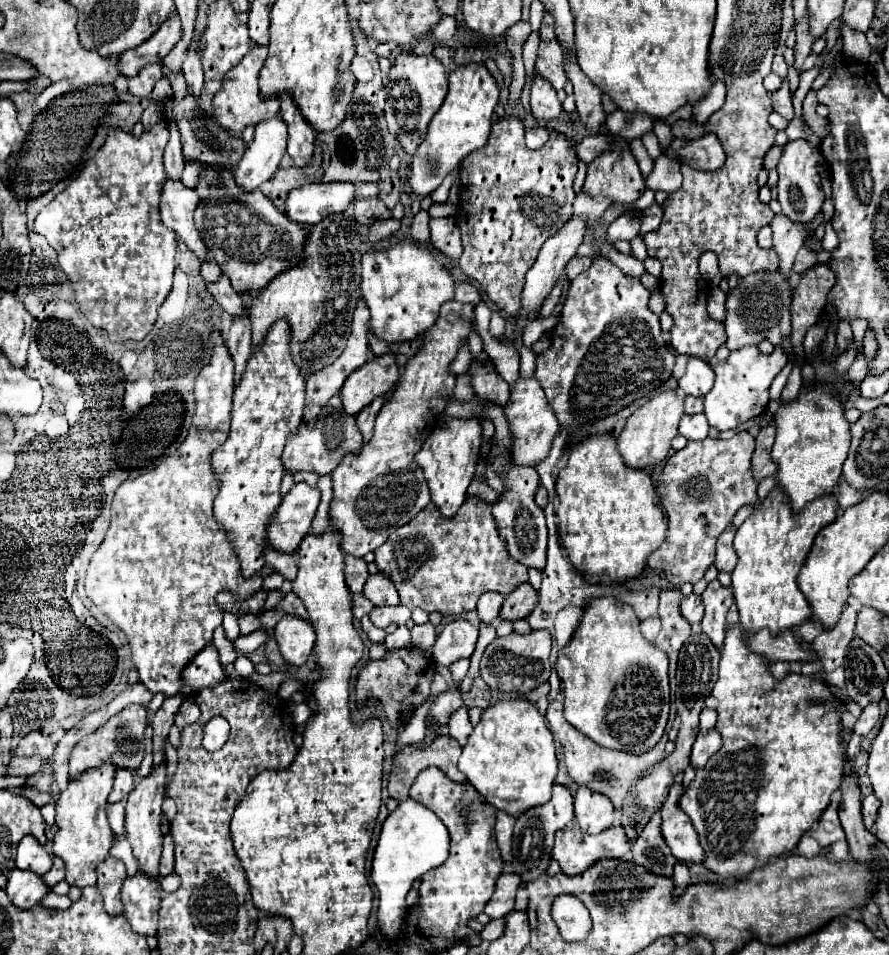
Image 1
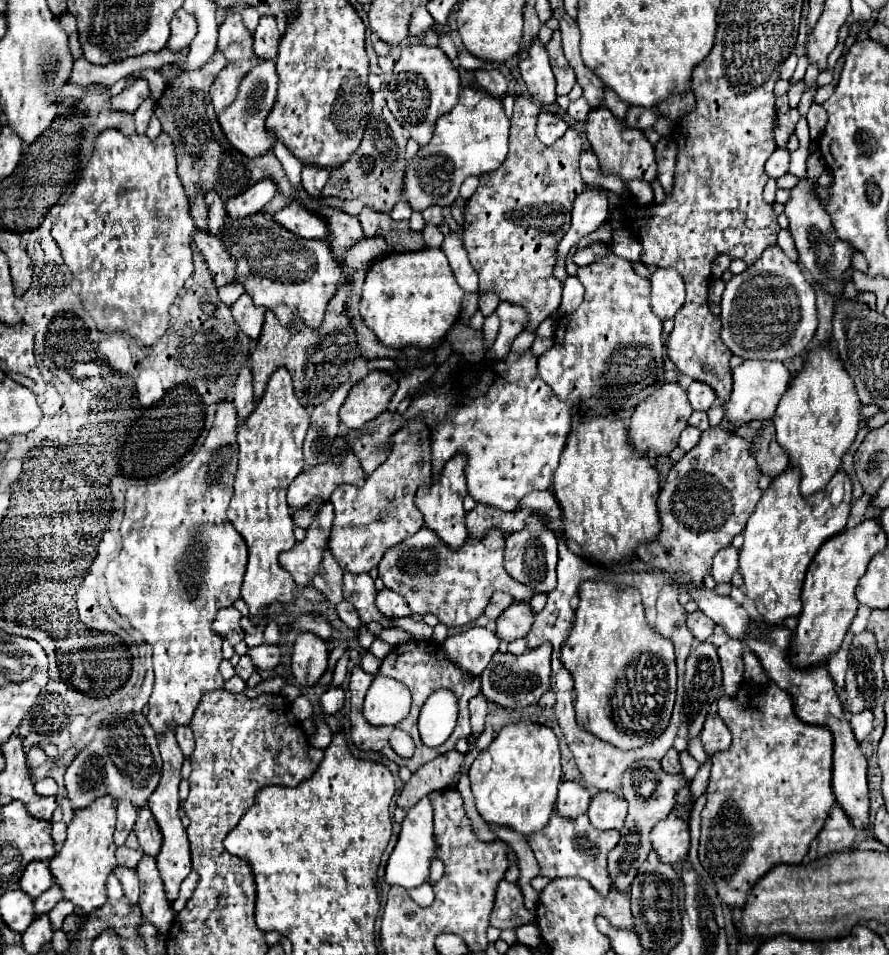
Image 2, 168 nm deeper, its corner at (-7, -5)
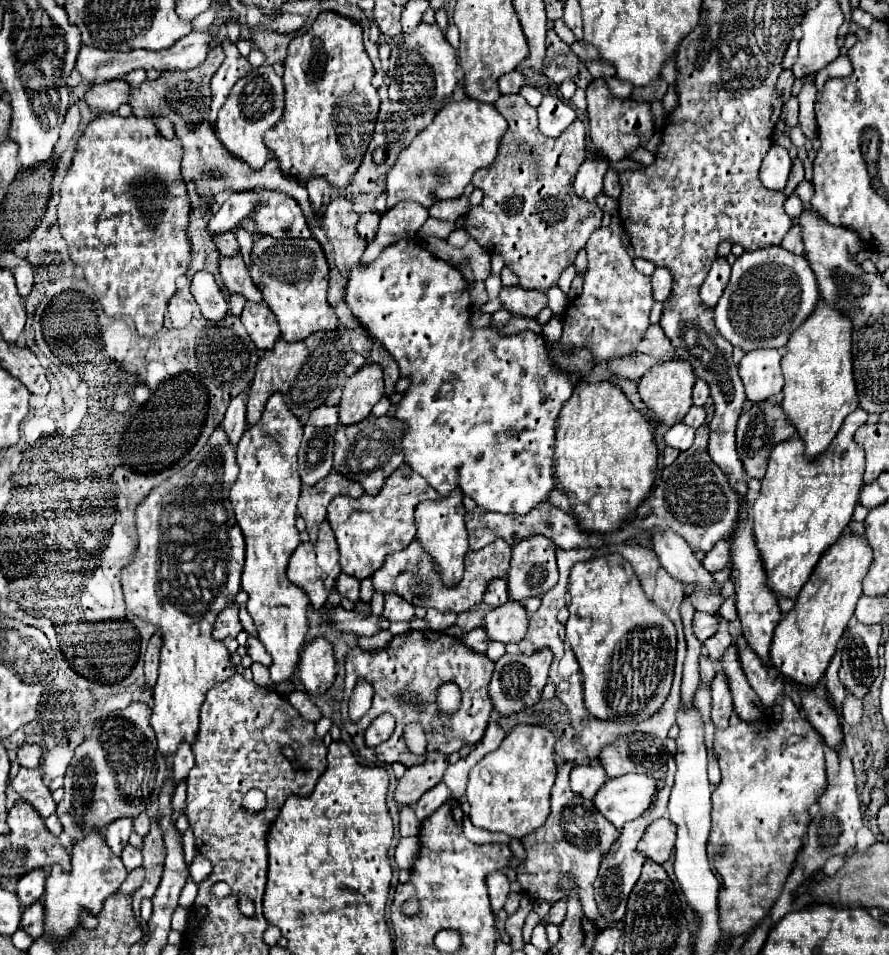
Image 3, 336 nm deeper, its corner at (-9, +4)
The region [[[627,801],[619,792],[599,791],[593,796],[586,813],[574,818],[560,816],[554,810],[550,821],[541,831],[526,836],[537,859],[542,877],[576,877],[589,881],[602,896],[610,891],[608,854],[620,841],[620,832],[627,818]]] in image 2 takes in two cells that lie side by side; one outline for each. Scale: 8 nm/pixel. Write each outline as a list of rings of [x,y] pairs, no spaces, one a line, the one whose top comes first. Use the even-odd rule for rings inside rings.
[[[599,791],[592,797],[586,815],[596,829],[621,832],[627,818],[627,804],[619,792]]]
[[[554,810],[547,826],[526,838],[535,854],[542,877],[548,877],[550,880],[568,876],[585,879],[602,896],[609,894],[608,854],[618,845],[620,832],[596,829],[591,825],[586,813],[565,818]]]

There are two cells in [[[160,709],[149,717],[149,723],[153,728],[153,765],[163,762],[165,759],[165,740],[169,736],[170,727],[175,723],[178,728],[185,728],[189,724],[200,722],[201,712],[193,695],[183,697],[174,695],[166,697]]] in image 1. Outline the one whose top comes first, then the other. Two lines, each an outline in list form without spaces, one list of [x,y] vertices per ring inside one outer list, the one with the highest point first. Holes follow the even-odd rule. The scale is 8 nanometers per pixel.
[[[183,695],[166,697],[160,709],[149,717],[149,723],[153,728],[153,765],[163,762],[165,759],[165,740],[169,736],[170,727],[175,723],[175,716],[182,705]]]
[[[193,695],[183,698],[182,705],[175,716],[175,724],[178,728],[185,728],[189,724],[199,723],[201,718],[200,707],[194,701]]]

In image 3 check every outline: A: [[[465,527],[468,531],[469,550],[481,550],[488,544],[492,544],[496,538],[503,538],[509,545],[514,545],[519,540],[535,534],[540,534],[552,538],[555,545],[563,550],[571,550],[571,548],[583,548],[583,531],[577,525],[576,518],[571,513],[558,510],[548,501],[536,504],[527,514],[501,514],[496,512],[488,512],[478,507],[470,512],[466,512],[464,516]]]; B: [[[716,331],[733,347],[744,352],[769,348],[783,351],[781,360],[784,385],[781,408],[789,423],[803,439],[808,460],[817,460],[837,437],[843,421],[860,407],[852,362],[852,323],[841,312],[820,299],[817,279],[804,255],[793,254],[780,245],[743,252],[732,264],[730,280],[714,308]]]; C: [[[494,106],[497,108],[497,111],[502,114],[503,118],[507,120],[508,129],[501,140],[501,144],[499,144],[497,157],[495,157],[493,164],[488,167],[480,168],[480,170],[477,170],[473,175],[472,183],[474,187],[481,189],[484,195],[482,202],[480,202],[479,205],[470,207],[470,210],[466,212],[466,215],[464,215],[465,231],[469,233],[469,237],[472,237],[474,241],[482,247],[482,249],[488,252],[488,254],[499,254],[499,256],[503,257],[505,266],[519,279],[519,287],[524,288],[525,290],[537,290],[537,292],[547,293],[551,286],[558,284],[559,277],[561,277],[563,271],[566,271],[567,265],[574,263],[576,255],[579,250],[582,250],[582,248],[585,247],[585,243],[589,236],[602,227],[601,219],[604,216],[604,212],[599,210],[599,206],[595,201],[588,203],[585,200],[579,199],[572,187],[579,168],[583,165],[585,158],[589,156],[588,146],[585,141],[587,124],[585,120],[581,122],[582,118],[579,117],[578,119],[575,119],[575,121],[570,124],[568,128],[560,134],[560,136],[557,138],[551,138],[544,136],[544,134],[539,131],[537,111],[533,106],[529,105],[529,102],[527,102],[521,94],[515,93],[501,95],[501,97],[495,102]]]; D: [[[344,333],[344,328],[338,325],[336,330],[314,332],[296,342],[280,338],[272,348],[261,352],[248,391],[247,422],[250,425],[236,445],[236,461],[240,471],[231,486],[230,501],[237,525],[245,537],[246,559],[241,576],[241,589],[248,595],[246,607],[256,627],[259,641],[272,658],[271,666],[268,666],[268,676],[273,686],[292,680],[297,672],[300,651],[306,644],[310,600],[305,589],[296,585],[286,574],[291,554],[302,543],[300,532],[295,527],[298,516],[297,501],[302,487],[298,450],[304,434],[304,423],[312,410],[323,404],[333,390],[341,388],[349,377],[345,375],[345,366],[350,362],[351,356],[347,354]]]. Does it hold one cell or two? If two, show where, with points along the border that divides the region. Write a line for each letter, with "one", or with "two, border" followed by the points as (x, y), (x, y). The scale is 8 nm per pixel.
A: one
B: two, border (820, 299), (814, 310), (789, 337), (783, 350)
C: one
D: two, border (303, 423), (286, 405), (282, 393), (276, 391), (265, 402), (260, 417), (250, 425)

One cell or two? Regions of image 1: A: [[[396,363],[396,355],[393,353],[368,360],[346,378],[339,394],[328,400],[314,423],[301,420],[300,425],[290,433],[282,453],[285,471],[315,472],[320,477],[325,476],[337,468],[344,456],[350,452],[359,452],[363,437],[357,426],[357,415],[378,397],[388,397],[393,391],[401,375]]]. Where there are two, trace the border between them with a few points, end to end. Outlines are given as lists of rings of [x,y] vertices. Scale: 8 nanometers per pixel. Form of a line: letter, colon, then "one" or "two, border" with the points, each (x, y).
A: two, border (339, 394), (342, 406), (350, 414), (356, 415)

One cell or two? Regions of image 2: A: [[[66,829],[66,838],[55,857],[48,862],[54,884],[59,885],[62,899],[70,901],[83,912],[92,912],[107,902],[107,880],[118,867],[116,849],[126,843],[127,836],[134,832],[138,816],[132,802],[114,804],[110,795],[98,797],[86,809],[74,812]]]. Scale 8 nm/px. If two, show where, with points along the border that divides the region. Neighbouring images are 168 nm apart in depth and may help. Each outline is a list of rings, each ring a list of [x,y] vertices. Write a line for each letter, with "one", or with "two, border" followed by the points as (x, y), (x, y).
A: two, border (116, 804), (113, 841), (117, 848)

